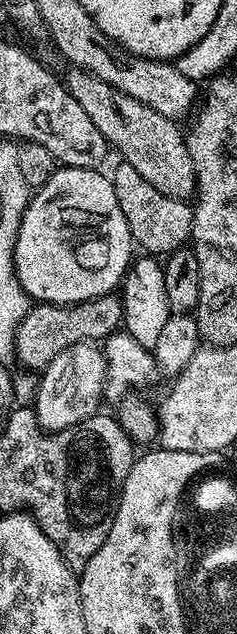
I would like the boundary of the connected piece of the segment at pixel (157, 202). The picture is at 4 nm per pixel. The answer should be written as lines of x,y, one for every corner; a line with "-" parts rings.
124,161
117,163
112,181
116,200
120,204
120,212
124,212
124,220
128,220
131,239
143,246
150,256
165,256
174,250
183,249
191,241
190,229
194,227
194,212
189,201
164,196
164,192
156,192
132,164

